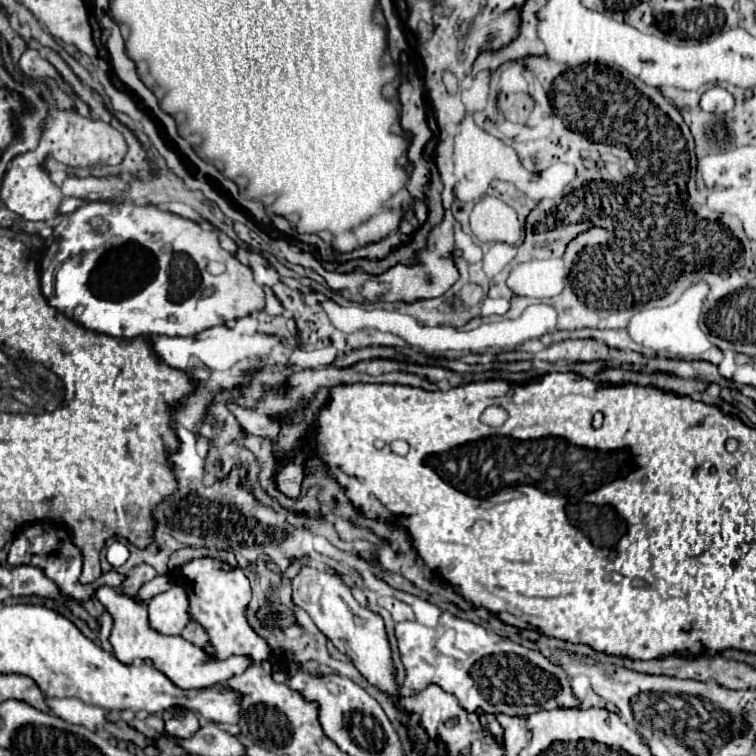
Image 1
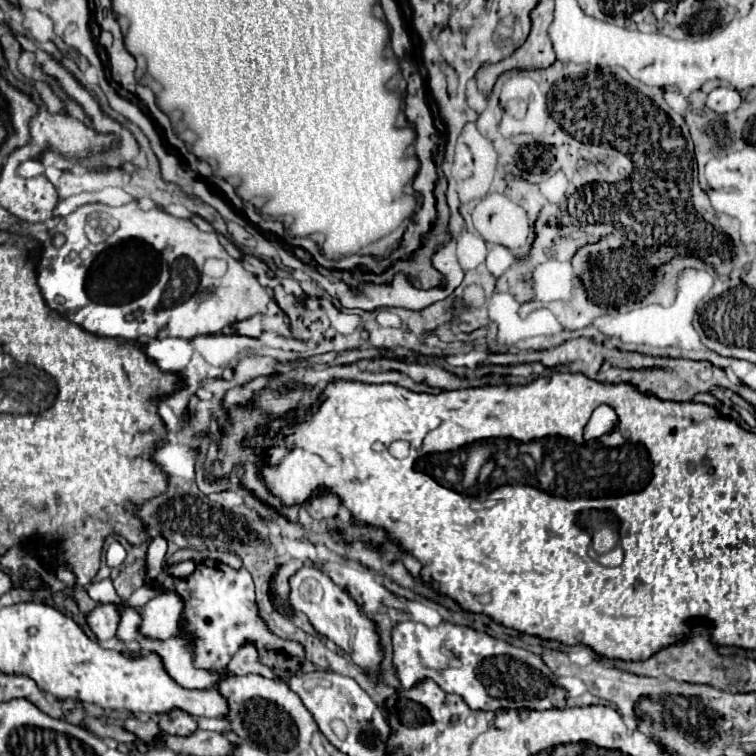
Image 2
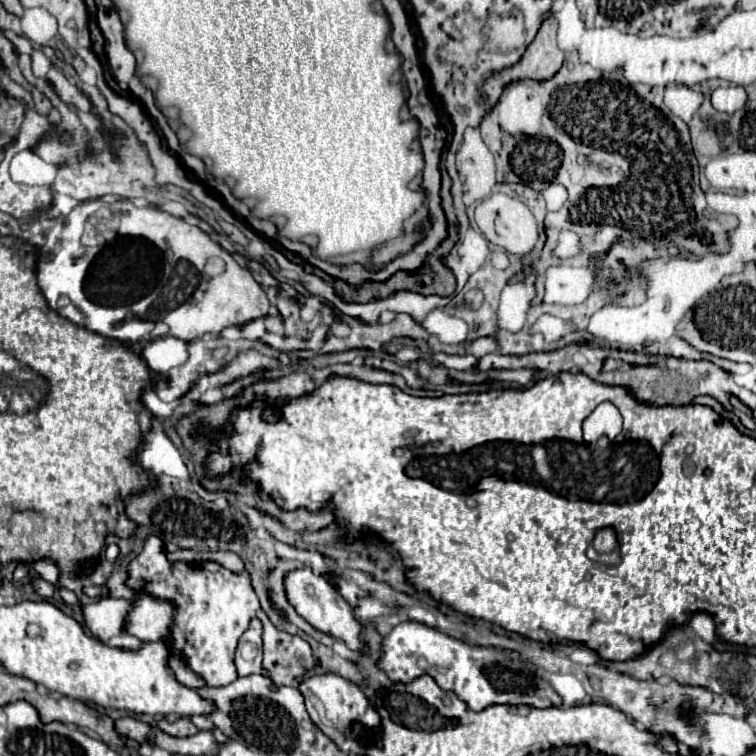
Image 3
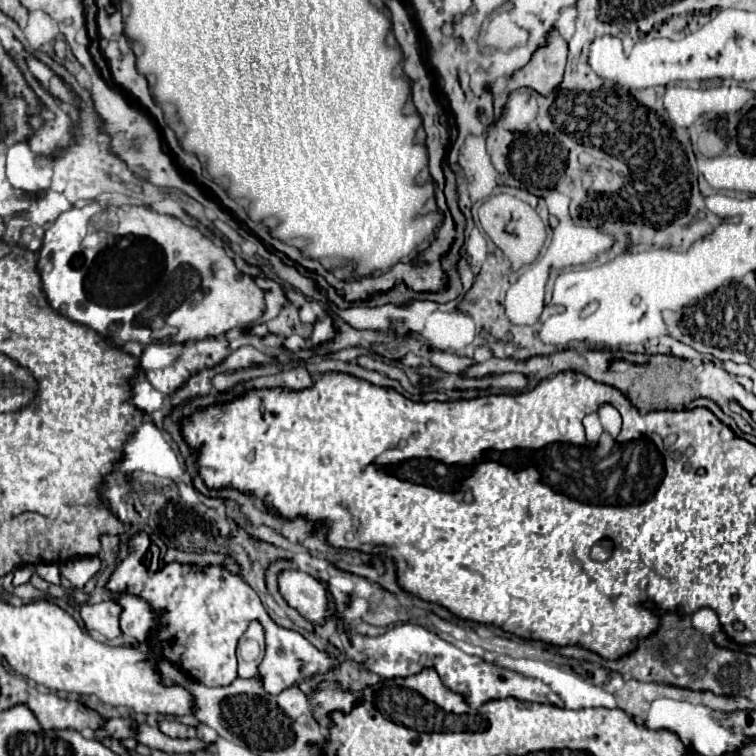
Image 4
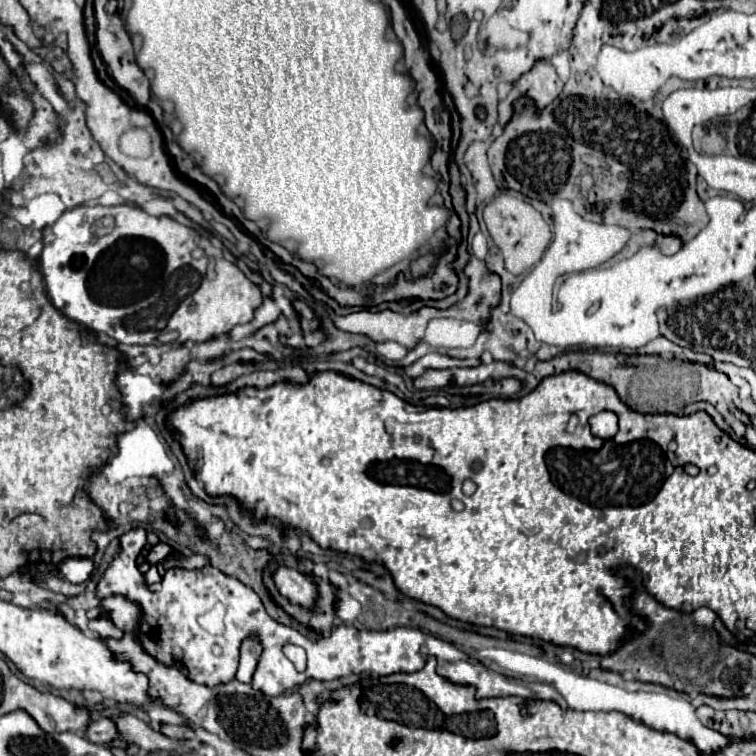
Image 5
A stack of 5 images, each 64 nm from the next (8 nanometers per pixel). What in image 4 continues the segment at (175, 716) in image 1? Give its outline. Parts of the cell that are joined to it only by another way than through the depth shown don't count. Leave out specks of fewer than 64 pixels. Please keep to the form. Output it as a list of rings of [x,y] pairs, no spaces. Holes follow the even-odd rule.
[[[160,722],[159,729],[172,738],[196,738],[194,726],[184,726],[178,722]]]

